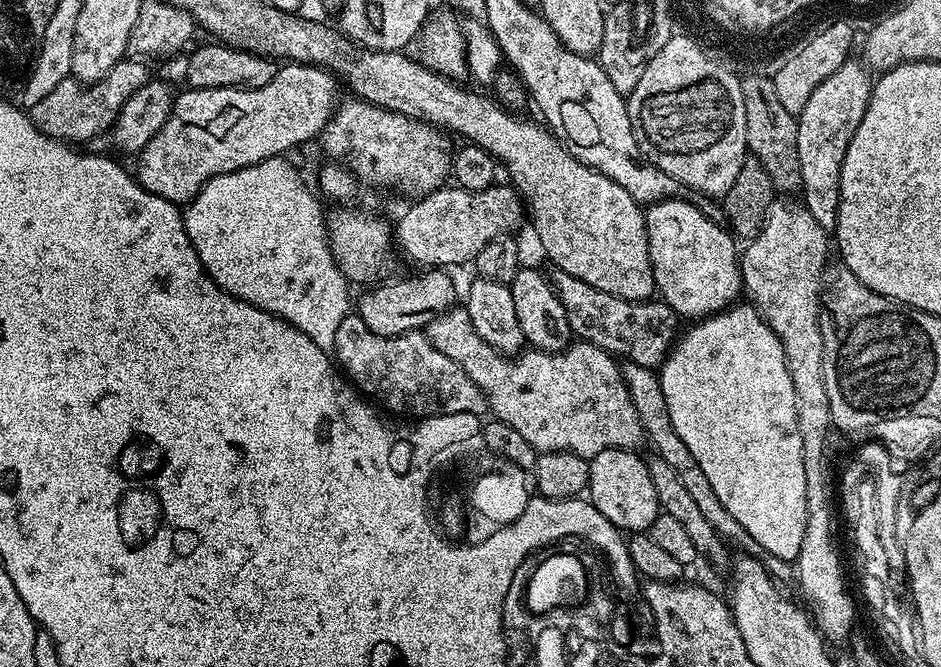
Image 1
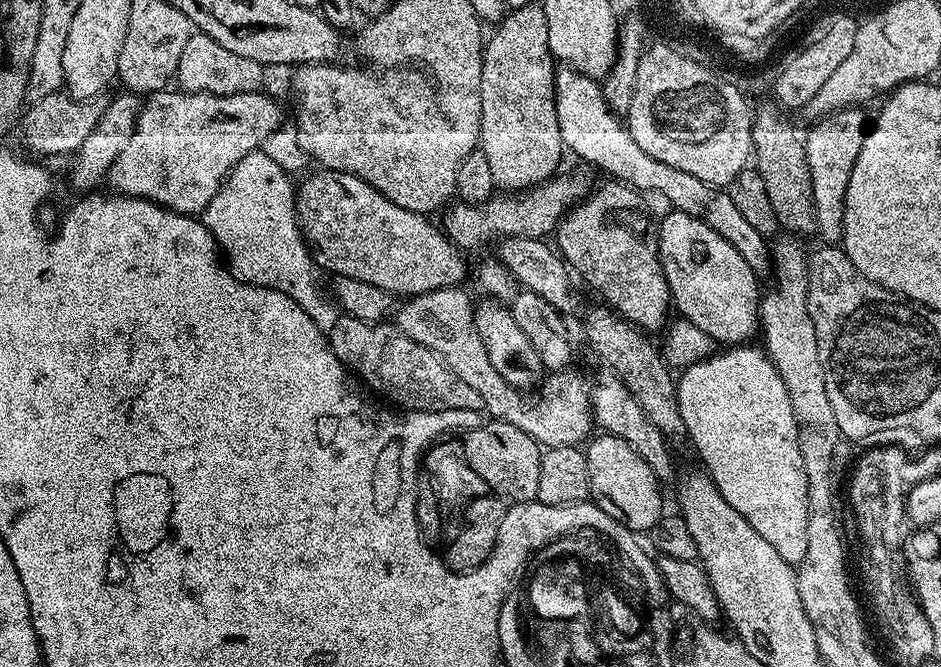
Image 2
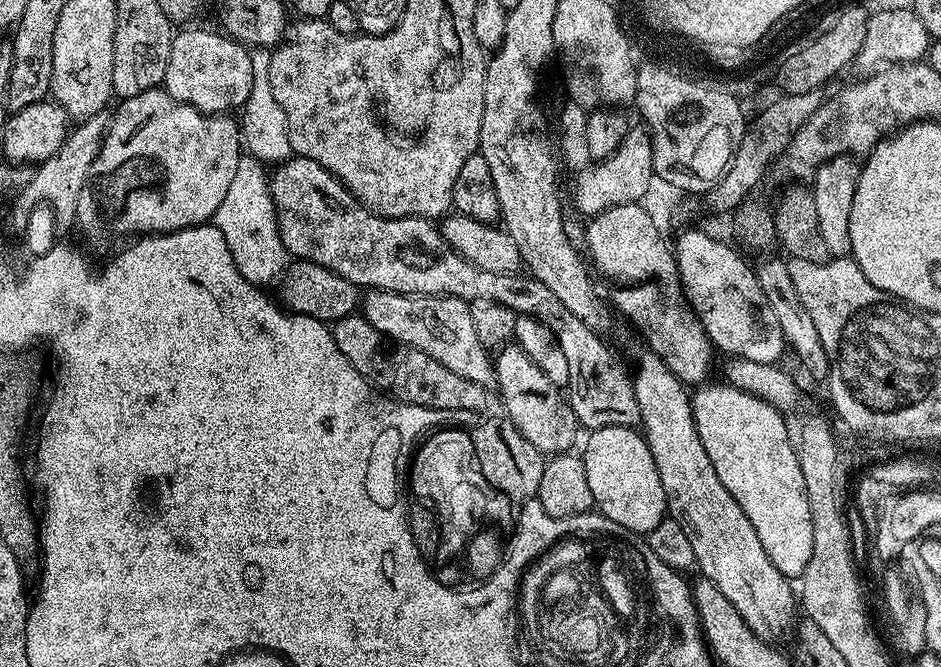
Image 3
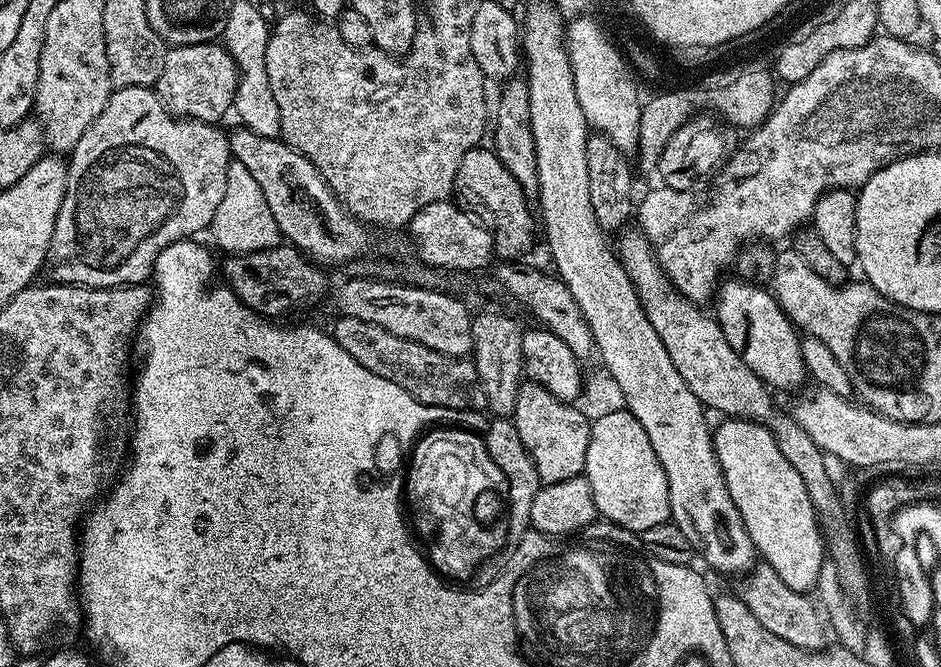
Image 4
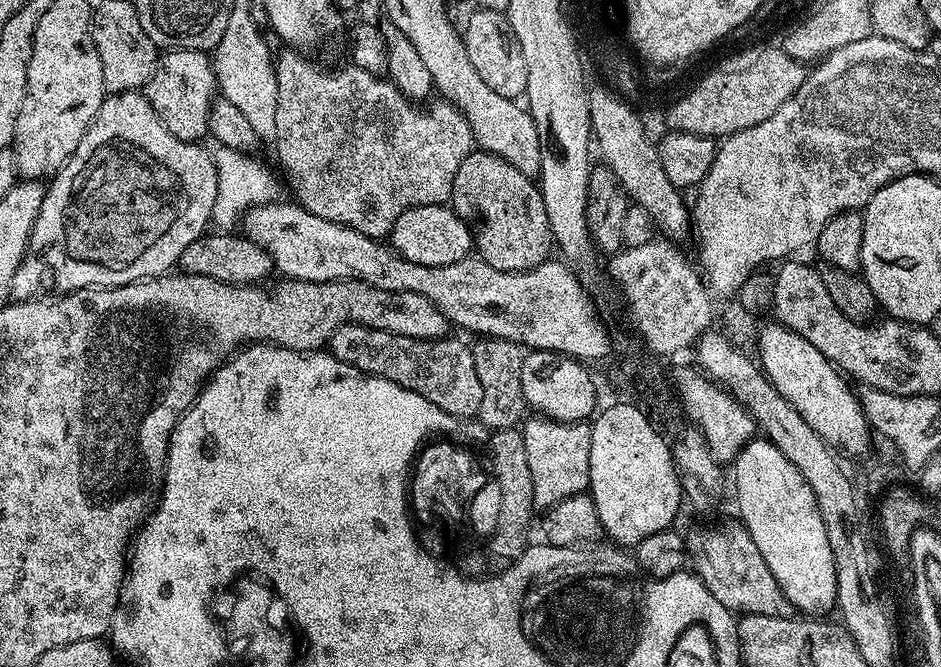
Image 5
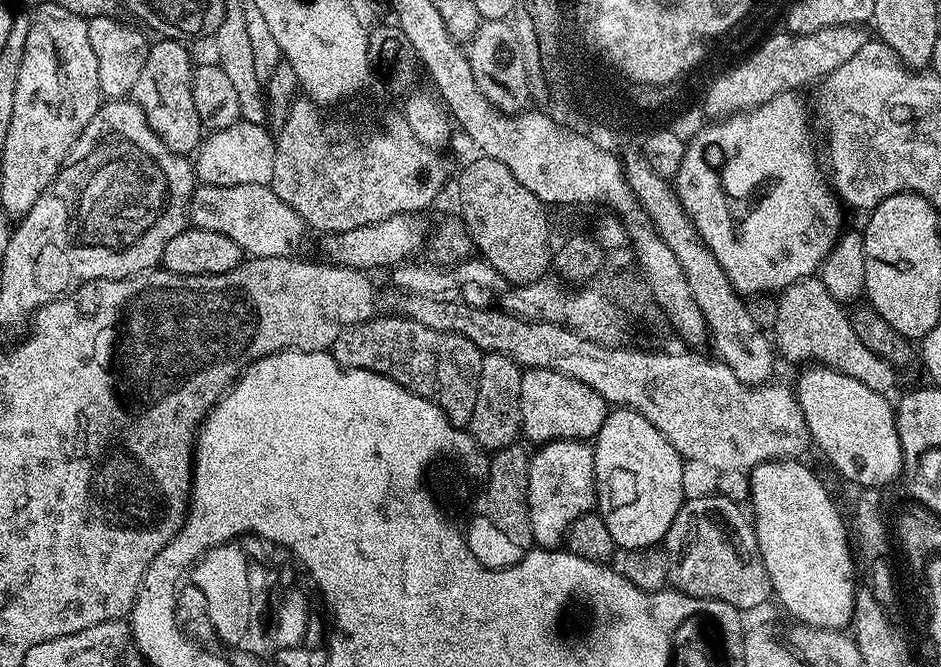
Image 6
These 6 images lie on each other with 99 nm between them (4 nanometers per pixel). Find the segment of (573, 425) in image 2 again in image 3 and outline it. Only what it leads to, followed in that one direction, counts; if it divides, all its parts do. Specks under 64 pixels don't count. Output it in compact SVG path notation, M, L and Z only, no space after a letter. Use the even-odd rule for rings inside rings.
M374 288L363 293L362 315L364 319L370 322L370 326L374 326L374 330L378 330L380 332L381 337L387 338L389 341L397 344L408 344L411 348L422 350L422 354L430 354L430 358L434 358L438 362L442 362L442 366L446 366L450 370L454 370L454 374L462 374L462 378L470 378L470 382L478 382L484 388L491 389L496 382L496 369L493 361L490 359L489 349L485 348L484 343L478 338L478 330L474 330L474 318L470 318L468 305L469 301L459 300L453 296L407 296L401 292L387 292L381 288Z

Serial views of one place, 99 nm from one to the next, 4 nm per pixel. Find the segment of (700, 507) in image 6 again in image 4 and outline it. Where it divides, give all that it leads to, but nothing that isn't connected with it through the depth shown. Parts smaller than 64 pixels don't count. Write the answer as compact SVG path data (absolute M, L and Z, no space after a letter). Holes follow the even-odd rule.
M763 562L757 563L741 580L744 581L738 589L740 600L750 606L754 618L758 618L758 622L762 622L762 626L766 626L770 634L778 634L778 638L786 638L786 642L799 648L820 650L825 647L826 624L822 619L821 609L814 603L811 595L790 590L790 586L786 586L786 582L778 578L776 571Z

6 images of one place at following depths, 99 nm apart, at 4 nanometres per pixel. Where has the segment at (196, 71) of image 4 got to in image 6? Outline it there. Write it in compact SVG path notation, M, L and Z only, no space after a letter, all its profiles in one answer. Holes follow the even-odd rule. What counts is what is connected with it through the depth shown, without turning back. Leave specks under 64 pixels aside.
M160 38L149 43L146 62L138 74L138 82L134 82L130 99L140 107L142 114L146 114L150 130L158 134L171 152L192 154L200 147L202 125L192 94L194 60L184 48L187 47L179 40Z

